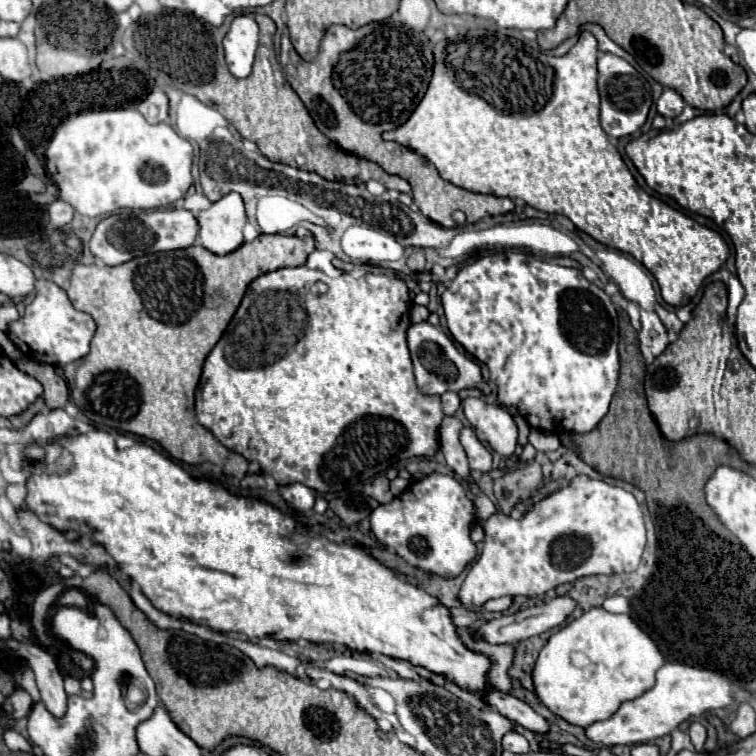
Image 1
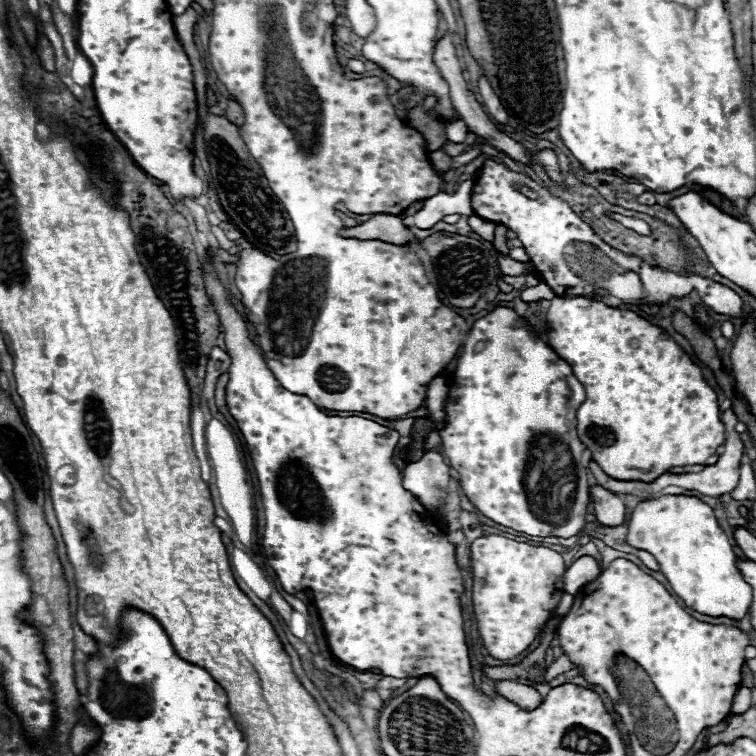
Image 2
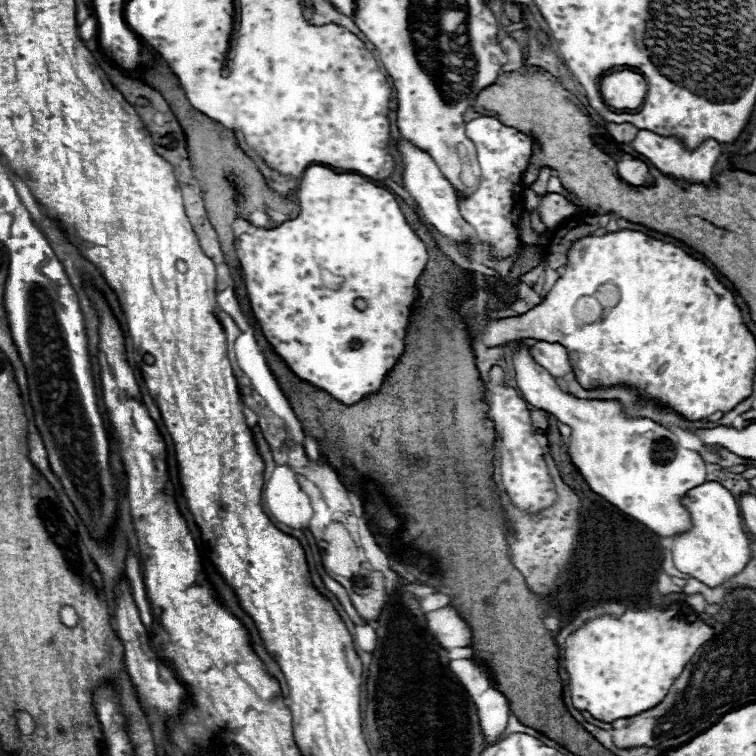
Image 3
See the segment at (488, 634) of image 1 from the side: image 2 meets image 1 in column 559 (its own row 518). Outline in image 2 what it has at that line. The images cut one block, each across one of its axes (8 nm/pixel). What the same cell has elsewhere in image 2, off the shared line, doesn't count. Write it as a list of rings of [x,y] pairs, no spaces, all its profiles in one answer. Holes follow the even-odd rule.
[[[592,486],[590,488],[592,496],[592,506],[596,512],[596,520],[604,526],[620,526],[626,522],[626,506],[624,502],[612,494],[610,490],[602,486]]]

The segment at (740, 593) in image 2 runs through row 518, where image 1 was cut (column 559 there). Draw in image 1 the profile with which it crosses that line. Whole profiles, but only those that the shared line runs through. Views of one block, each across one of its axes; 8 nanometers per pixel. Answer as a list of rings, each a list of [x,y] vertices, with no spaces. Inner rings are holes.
[[[592,608],[550,636],[534,664],[532,682],[536,696],[550,712],[574,726],[586,728],[592,722],[608,720],[622,702],[634,700],[650,690],[654,686],[654,674],[662,664],[664,656],[658,646],[632,622],[628,614],[610,614],[604,608]]]

